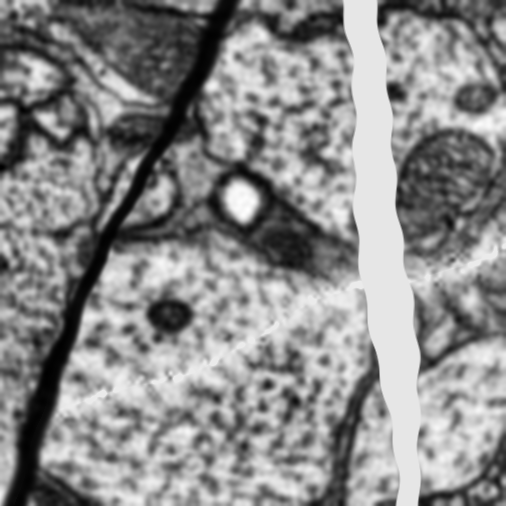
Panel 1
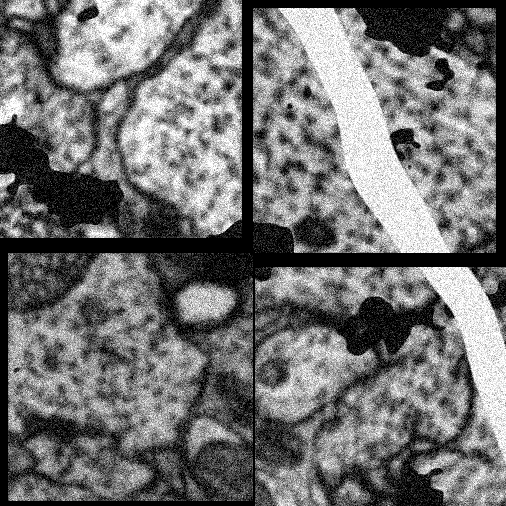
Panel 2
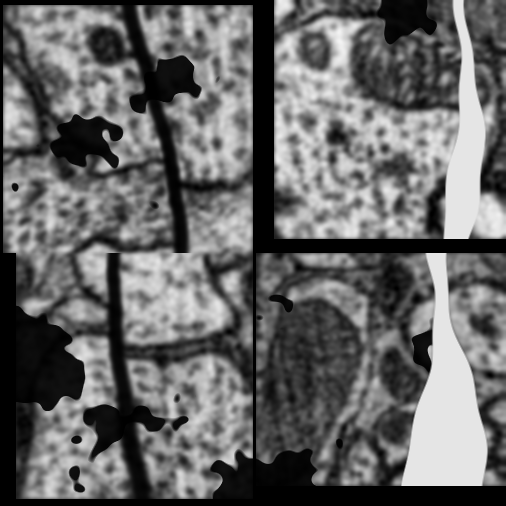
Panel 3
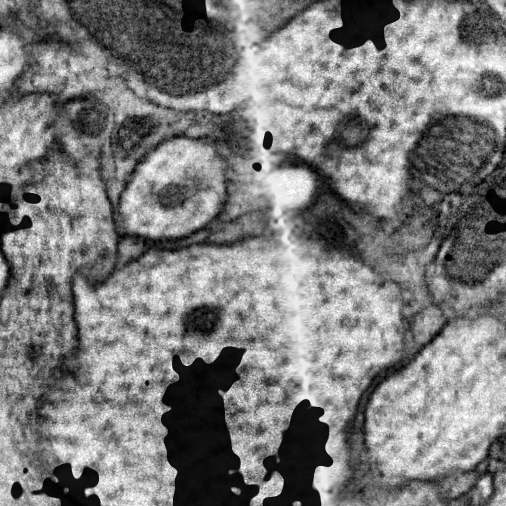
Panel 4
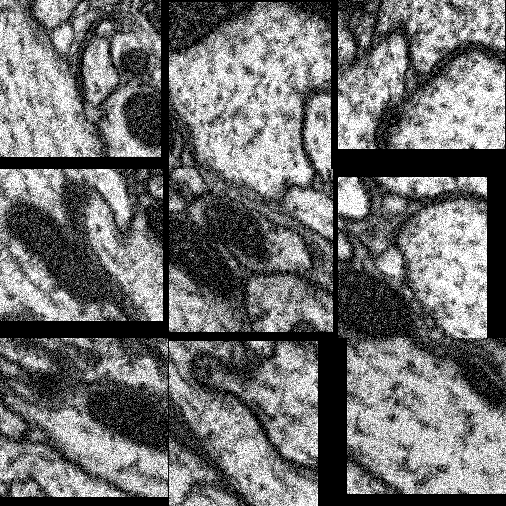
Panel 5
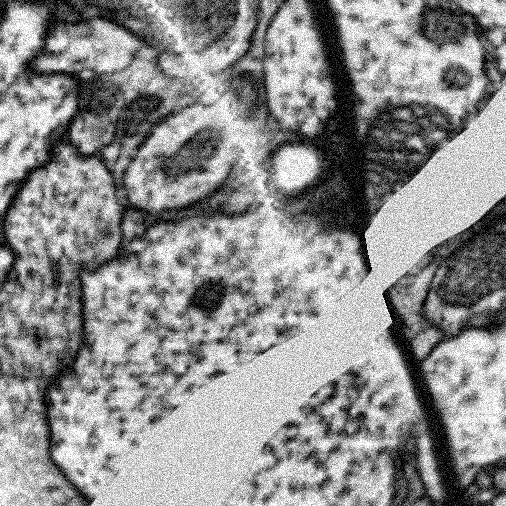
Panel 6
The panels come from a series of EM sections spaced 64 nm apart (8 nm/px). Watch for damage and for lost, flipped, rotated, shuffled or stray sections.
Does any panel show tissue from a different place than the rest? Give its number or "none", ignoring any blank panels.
5

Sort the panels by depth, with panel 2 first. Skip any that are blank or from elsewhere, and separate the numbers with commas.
2, 1, 3, 4, 6

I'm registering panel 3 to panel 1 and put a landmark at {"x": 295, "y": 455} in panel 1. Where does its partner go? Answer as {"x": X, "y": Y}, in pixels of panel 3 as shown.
{"x": 192, "y": 399}

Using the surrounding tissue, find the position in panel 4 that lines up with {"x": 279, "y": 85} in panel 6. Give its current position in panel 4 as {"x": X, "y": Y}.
{"x": 272, "y": 111}

